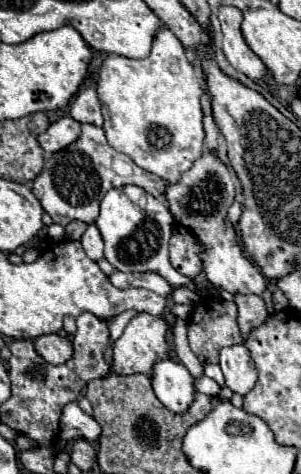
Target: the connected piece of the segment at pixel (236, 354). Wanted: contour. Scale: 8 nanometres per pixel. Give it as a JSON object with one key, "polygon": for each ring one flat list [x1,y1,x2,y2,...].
{"polygon":[[244,343,224,347,220,351,220,367,222,367,222,373,224,373,226,385,234,393,246,395,256,385,258,371,256,371,256,365,254,365]]}

